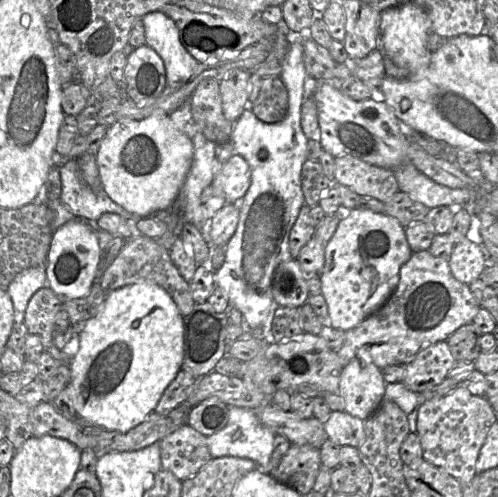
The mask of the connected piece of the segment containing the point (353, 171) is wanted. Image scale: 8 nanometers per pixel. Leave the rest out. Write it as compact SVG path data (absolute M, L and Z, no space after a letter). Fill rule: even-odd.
M350 155L335 158L335 182L363 197L386 202L399 186L393 169L378 167Z

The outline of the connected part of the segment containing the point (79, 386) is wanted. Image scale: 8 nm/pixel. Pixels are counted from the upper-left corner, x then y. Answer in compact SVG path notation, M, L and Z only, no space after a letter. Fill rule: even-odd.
M143 281L106 295L97 314L79 335L78 352L70 364L72 400L78 418L110 431L126 433L154 412L165 389L181 369L184 358L183 317L170 294L161 286Z

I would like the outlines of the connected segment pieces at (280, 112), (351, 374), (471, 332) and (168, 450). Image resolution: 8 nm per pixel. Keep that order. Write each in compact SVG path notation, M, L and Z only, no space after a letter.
M279 77L262 78L258 97L253 103L248 103L253 114L264 123L282 121L288 111L288 92Z
M355 358L341 371L338 394L347 413L366 420L384 400L385 386L379 367Z
M473 323L465 324L453 332L446 341L455 360L474 362L481 352L482 335Z
M184 424L159 441L161 469L170 471L180 481L194 476L206 463L211 460L206 436Z

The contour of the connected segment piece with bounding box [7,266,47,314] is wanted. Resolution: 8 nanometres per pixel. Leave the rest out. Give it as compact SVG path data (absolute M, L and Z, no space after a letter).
M37 266L19 273L8 287L14 309L24 314L31 297L47 286L46 266Z

